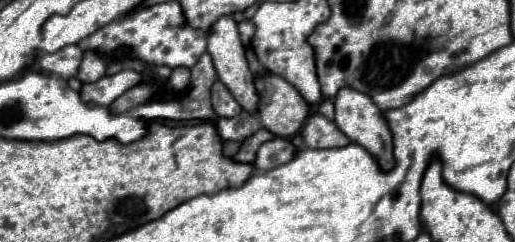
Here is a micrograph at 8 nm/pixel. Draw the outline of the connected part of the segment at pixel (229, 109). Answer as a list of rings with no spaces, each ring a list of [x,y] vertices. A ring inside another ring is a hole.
[[[215,80],[211,88],[211,102],[213,102],[215,114],[221,118],[233,118],[241,112],[241,106],[235,102],[235,98],[229,94],[229,90],[221,80]]]

